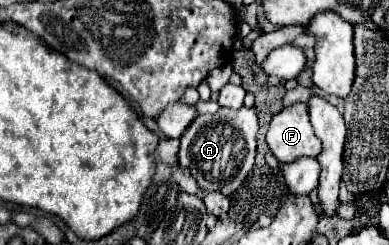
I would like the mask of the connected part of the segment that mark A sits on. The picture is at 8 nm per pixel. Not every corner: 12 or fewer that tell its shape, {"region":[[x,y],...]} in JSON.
{"region":[[198,115],[178,165],[232,195],[252,171],[258,115]]}

